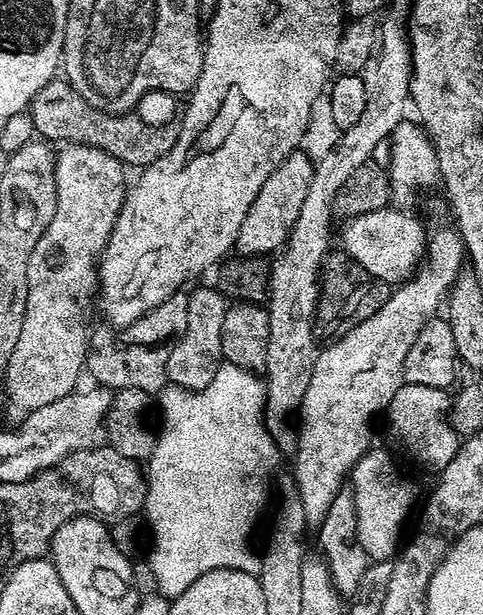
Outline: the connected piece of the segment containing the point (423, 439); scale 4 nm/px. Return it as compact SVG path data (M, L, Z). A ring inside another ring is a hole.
M416 383L401 384L386 409L391 434L412 457L430 466L443 468L457 455L462 443L451 423L452 401L447 389Z

